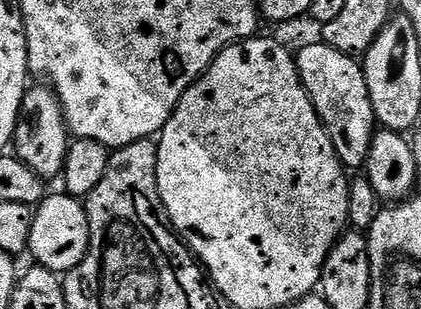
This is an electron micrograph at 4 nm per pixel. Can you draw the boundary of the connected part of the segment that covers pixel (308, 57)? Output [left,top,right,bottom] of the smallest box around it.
[294,44,377,168]

